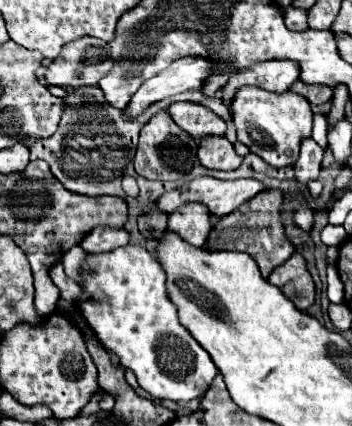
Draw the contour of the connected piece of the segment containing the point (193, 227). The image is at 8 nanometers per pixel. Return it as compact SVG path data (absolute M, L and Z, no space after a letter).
M184 204L170 214L168 230L178 232L192 246L204 246L214 222L214 216L206 214L204 204Z

